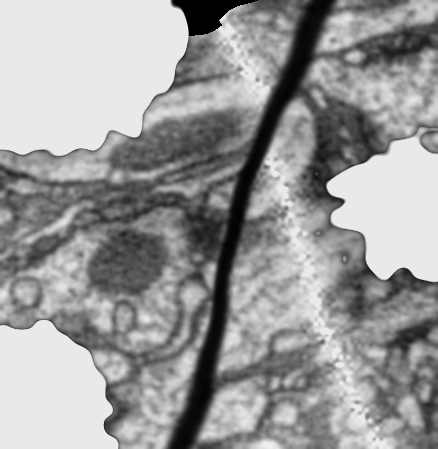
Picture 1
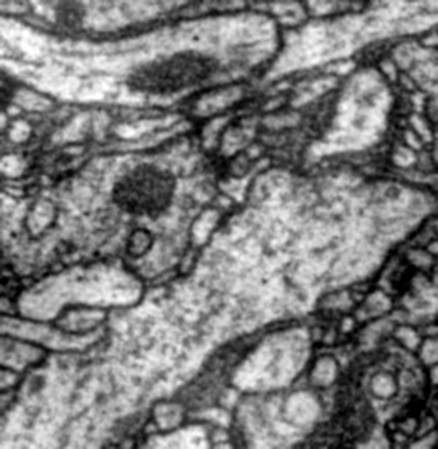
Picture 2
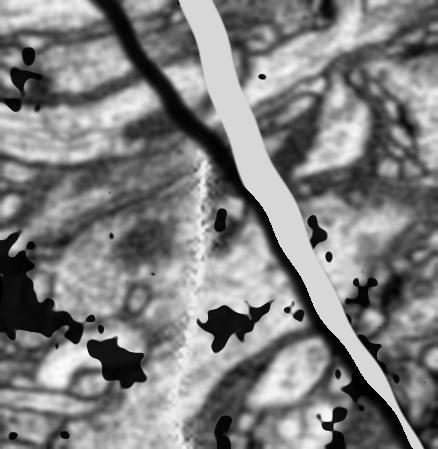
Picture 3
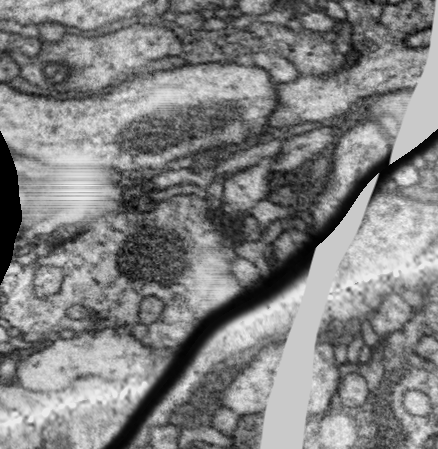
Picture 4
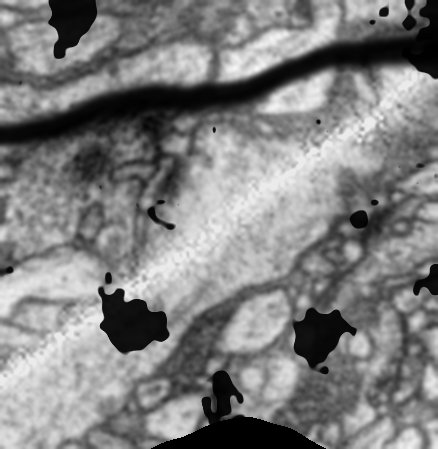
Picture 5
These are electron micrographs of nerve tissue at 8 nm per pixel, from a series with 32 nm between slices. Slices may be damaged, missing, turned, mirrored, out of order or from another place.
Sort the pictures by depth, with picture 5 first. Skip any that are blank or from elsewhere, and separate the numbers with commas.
5, 3, 2, 4, 1

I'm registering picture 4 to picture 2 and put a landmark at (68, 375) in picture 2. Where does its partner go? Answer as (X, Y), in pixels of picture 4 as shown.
(94, 434)

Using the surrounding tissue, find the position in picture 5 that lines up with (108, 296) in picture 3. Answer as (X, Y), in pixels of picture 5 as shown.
(61, 224)

